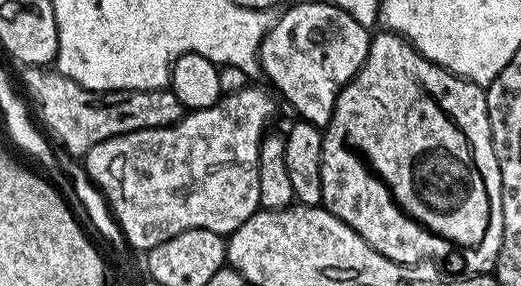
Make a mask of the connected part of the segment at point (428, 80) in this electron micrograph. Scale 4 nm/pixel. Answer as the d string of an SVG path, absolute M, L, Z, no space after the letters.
M383 31L368 42L368 54L354 79L336 96L330 123L323 130L322 167L320 174L326 177L326 185L334 181L334 147L338 139L350 141L362 147L376 169L390 181L398 199L430 227L442 231L444 235L458 241L480 239L486 225L486 197L484 187L468 159L466 145L458 131L440 115L440 111L418 97L480 97L485 90L465 77L459 77L430 59L426 59L410 42L398 33Z

